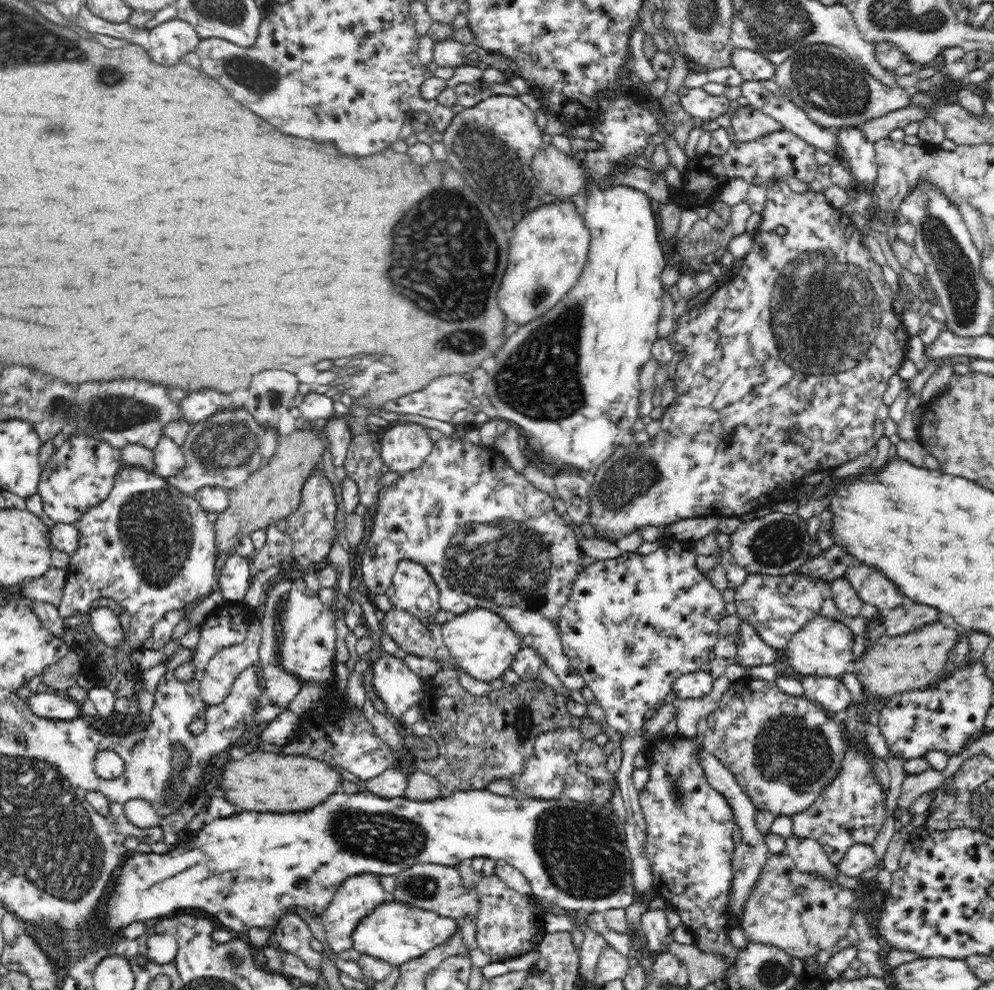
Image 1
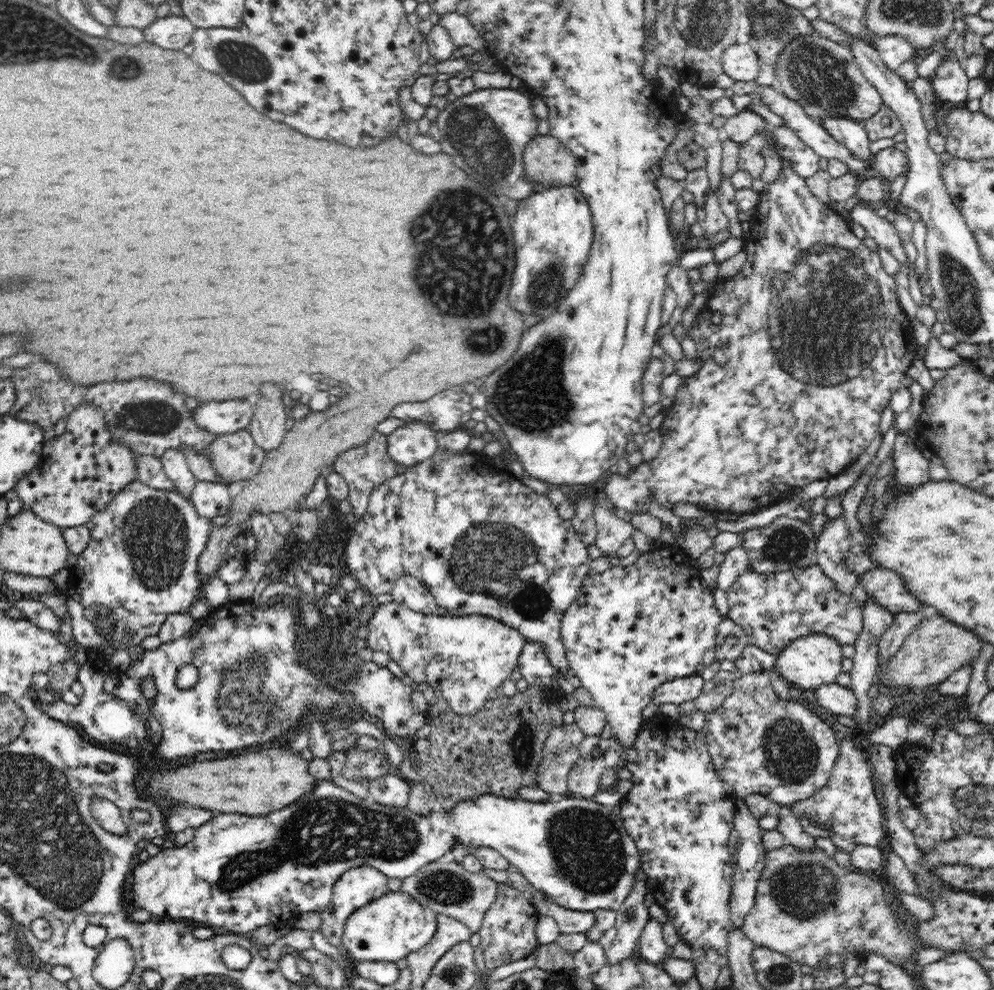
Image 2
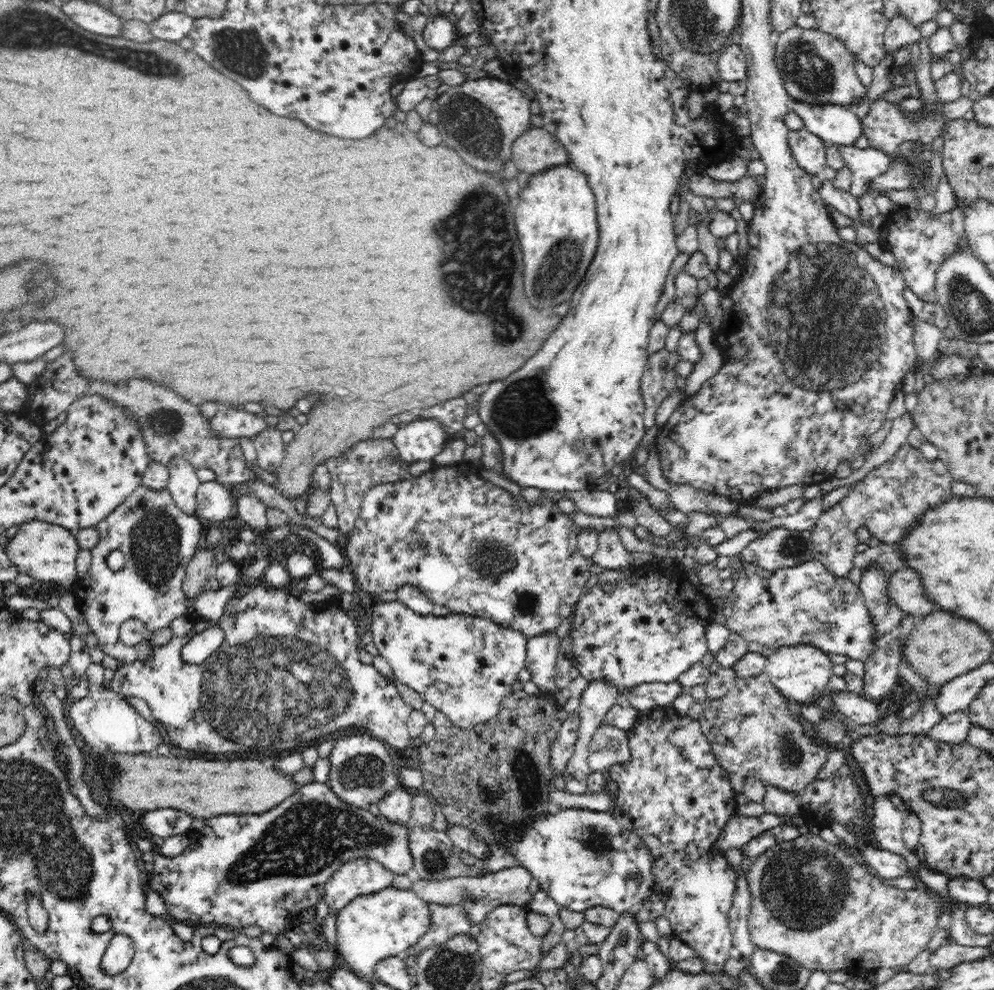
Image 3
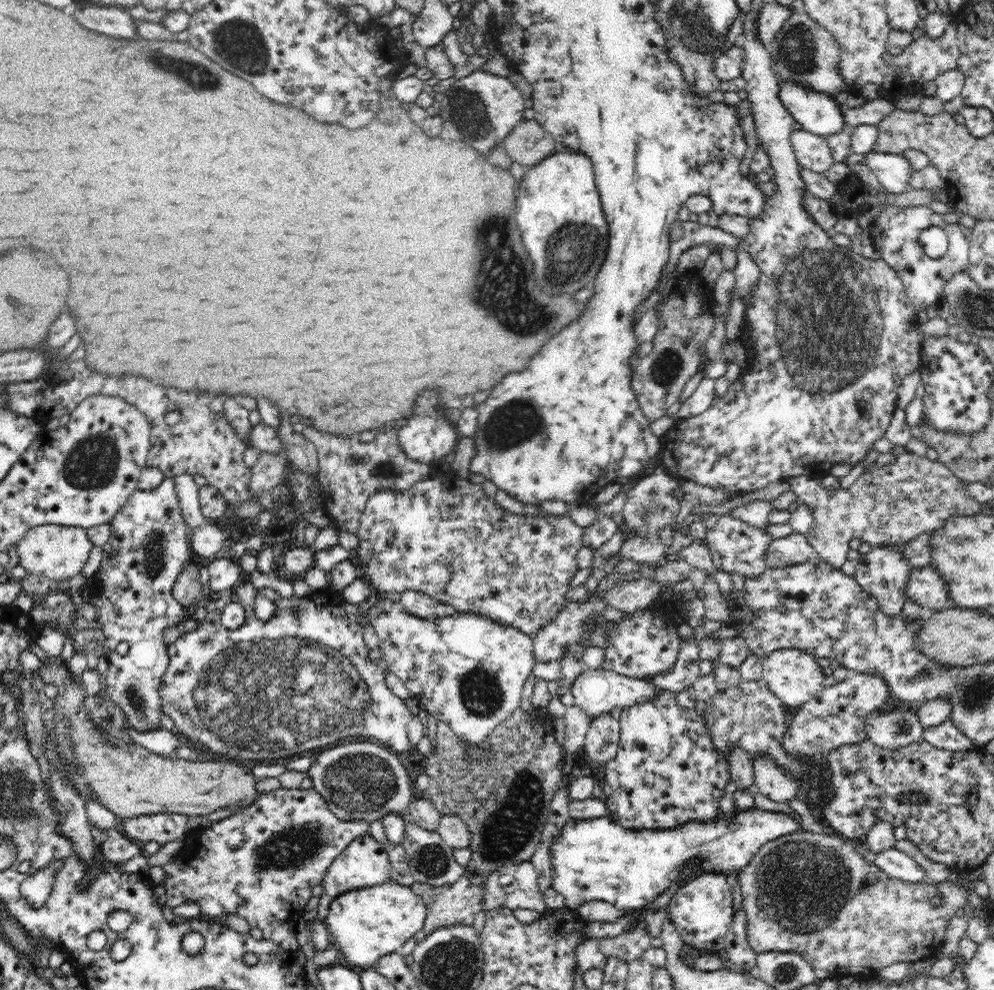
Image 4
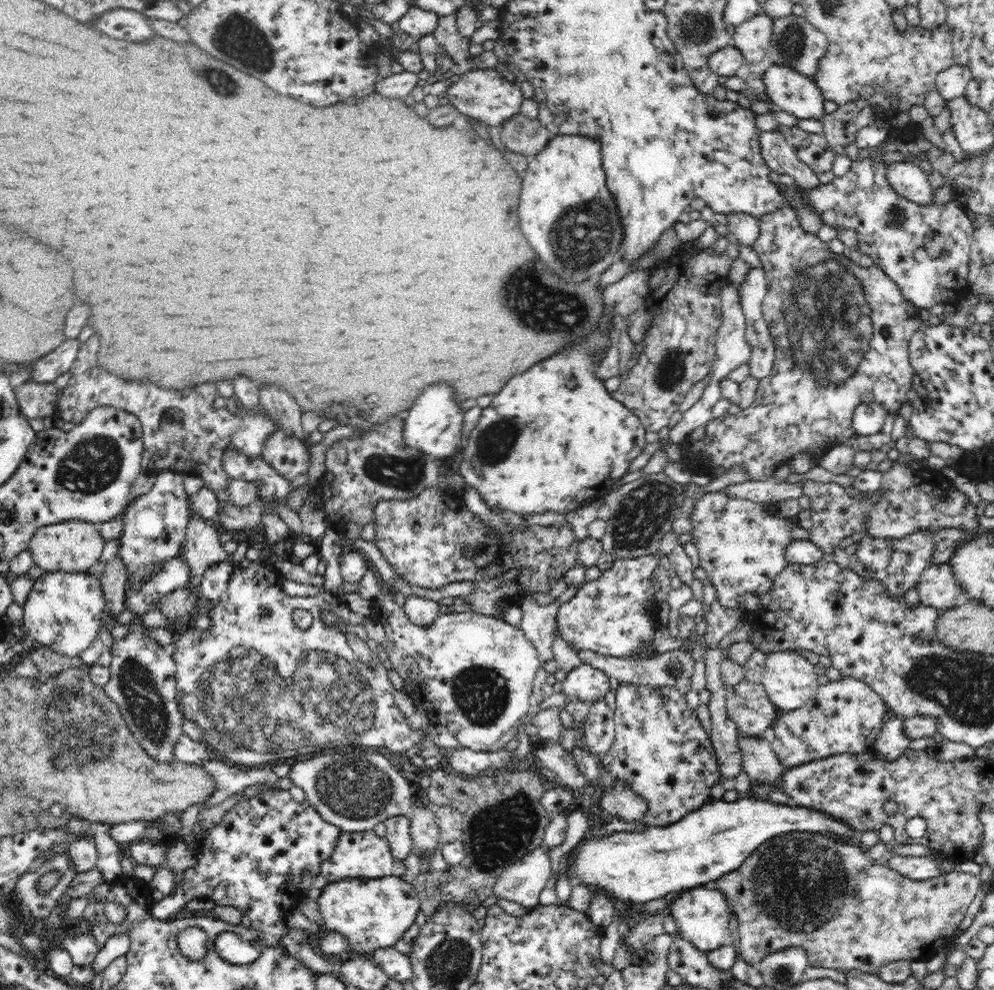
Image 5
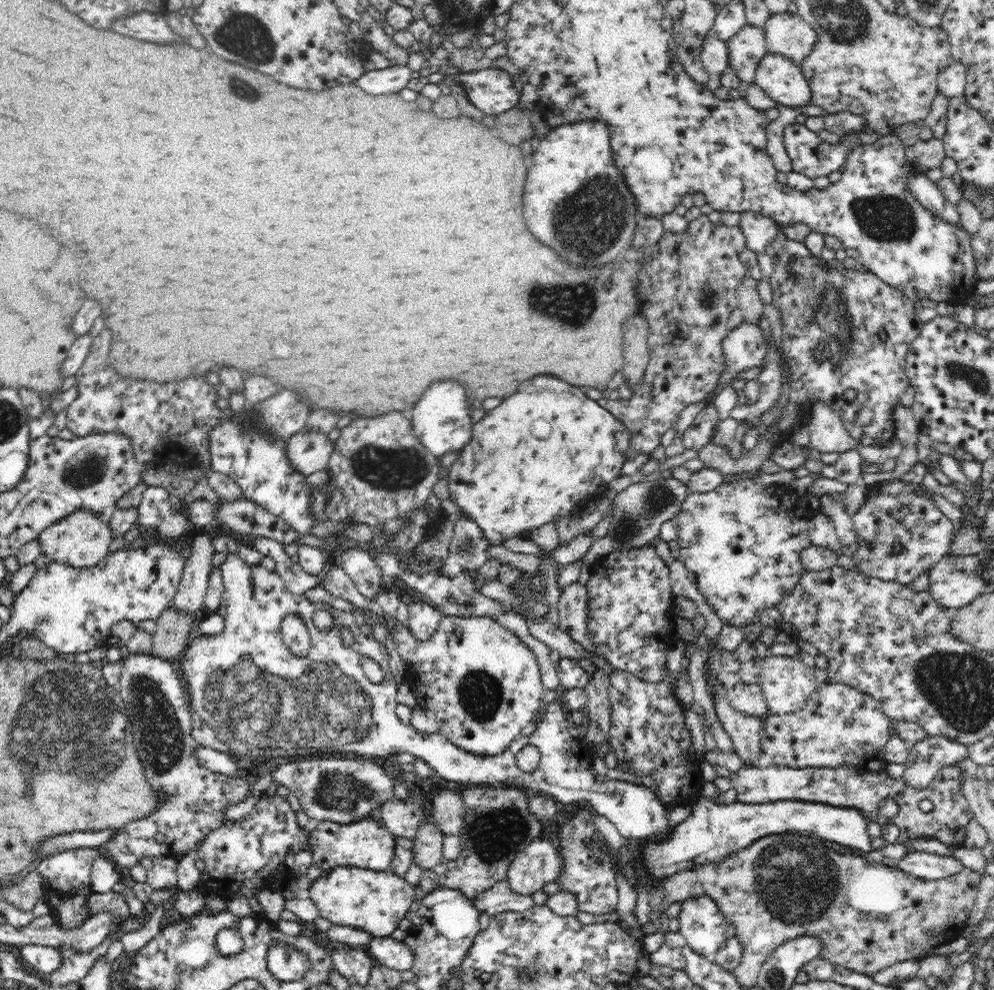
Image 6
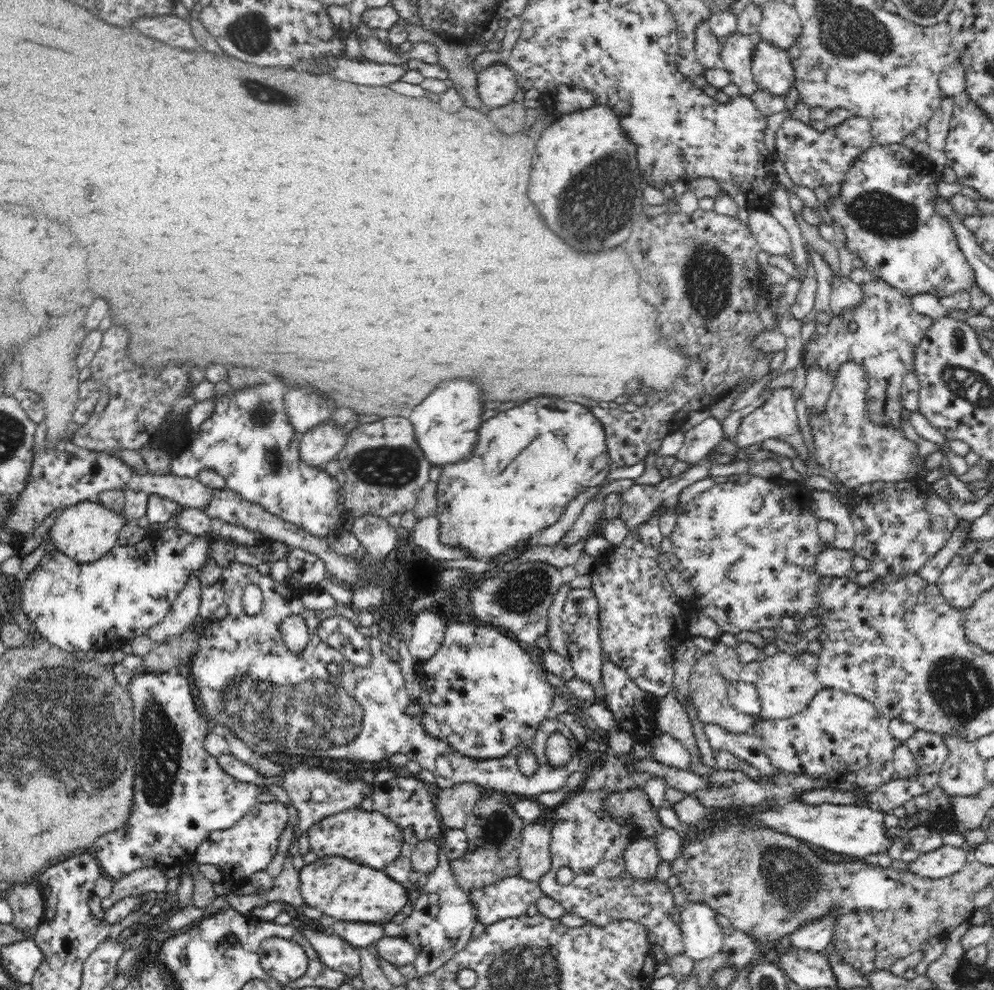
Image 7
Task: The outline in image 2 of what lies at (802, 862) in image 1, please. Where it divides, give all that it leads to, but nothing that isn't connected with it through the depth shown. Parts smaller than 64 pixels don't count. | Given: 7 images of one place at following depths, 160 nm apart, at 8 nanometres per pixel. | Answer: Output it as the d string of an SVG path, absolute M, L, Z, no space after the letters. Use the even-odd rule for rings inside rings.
M782 804L773 807L773 813L778 817L776 828L783 834L785 844L808 850L814 848L814 838L810 836L798 820L791 806Z

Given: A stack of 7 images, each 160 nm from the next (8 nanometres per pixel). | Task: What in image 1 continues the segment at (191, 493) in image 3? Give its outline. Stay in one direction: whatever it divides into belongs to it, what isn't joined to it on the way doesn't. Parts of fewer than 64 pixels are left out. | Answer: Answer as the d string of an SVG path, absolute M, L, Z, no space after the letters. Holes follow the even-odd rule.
M164 436L152 450L153 471L164 480L182 473L185 454L176 443Z

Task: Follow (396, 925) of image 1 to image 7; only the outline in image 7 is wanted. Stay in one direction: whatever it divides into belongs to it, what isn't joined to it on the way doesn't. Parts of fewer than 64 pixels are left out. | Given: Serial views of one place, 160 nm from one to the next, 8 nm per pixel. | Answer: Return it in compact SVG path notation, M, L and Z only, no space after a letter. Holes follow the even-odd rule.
M322 856L298 870L303 903L333 916L336 921L390 922L400 912L408 895L403 883L396 882L384 871L370 868L342 856Z

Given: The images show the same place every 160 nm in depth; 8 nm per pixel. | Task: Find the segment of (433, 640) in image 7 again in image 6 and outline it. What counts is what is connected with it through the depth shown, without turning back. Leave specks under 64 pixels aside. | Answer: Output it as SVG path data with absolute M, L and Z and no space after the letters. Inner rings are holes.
M421 598L408 599L411 633L420 641L427 641L438 628L444 615Z

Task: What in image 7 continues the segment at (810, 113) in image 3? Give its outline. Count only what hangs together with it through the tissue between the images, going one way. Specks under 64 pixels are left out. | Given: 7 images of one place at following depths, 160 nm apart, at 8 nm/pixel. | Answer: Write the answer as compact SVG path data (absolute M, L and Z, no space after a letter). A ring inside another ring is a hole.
M756 37L751 63L754 80L760 90L770 94L784 94L794 82L794 71L787 50Z

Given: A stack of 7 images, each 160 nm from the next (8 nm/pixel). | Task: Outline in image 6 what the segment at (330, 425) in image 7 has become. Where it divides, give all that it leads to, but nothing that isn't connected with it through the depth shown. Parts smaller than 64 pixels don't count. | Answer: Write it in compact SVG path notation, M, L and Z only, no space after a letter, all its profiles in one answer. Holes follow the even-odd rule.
M307 427L287 439L286 447L292 467L306 476L326 469L333 452L328 434Z

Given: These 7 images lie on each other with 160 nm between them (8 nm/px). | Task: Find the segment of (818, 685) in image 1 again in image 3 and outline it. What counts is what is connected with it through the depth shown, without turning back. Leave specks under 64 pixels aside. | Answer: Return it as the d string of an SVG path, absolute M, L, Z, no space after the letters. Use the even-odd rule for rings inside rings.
M838 691L833 698L837 709L854 724L872 727L874 730L882 720L878 715L877 703L862 695Z

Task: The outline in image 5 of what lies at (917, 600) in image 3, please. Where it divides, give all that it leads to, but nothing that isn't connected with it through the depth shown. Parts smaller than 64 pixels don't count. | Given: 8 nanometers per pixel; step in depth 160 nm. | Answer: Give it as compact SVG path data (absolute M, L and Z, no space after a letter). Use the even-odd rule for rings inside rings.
M949 562L932 563L919 576L916 587L922 605L941 611L963 606L973 599L958 582Z

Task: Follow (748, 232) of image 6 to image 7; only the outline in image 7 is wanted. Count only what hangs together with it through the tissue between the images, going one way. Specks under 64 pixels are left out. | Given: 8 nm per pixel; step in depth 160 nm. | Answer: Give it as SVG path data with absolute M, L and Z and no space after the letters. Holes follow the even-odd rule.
M750 208L747 225L761 250L770 255L780 255L792 260L791 237L770 211L765 211L763 208Z

